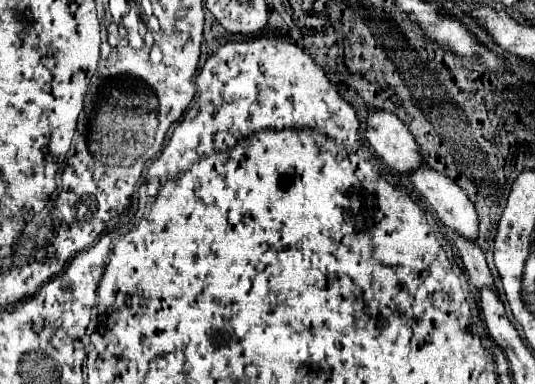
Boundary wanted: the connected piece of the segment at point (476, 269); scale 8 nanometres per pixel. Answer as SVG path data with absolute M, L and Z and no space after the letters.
M445 228L445 232L447 232L447 238L457 246L471 282L477 288L493 286L493 276L485 262L485 252L479 248L479 244L475 244L473 240L469 240L465 236L459 236L457 232L453 232L453 228Z

